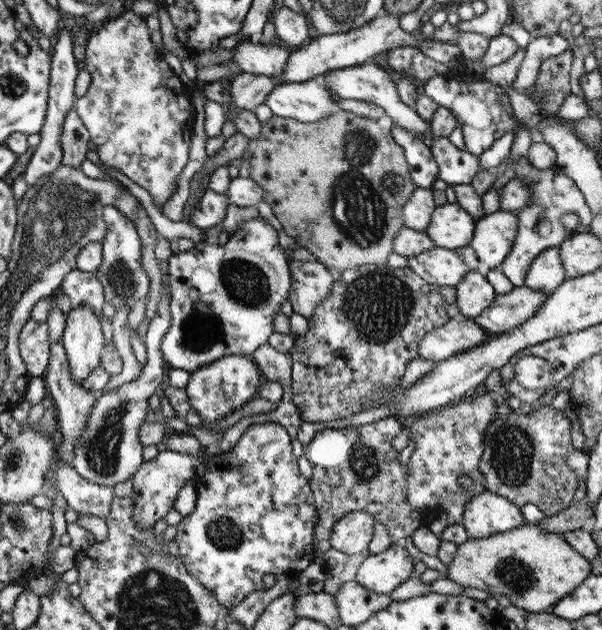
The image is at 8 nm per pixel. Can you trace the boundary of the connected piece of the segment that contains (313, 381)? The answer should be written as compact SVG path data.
M386 264L381 265L364 265L356 269L350 269L343 273L342 278L335 281L334 288L329 296L316 307L314 313L308 318L308 331L301 336L295 338L295 345L292 351L289 352L293 360L293 381L290 385L292 390L292 401L296 406L300 406L301 421L318 422L318 421L332 421L334 419L341 419L350 417L360 412L362 404L366 404L366 398L380 392L382 388L388 388L394 384L400 383L400 380L406 372L409 362L418 358L418 344L420 340L434 330L434 328L442 327L448 323L450 318L446 312L447 302L439 294L439 287L431 285L424 281L422 277L418 276L410 267L404 269L393 269Z

